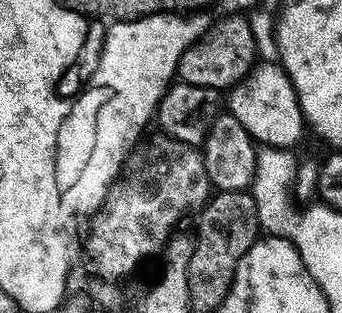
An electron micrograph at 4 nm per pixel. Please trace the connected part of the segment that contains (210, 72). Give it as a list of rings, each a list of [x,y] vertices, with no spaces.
[[[231,16],[215,22],[197,42],[183,52],[178,61],[177,77],[188,84],[222,92],[249,77],[258,61],[258,48],[252,36],[249,17]]]

